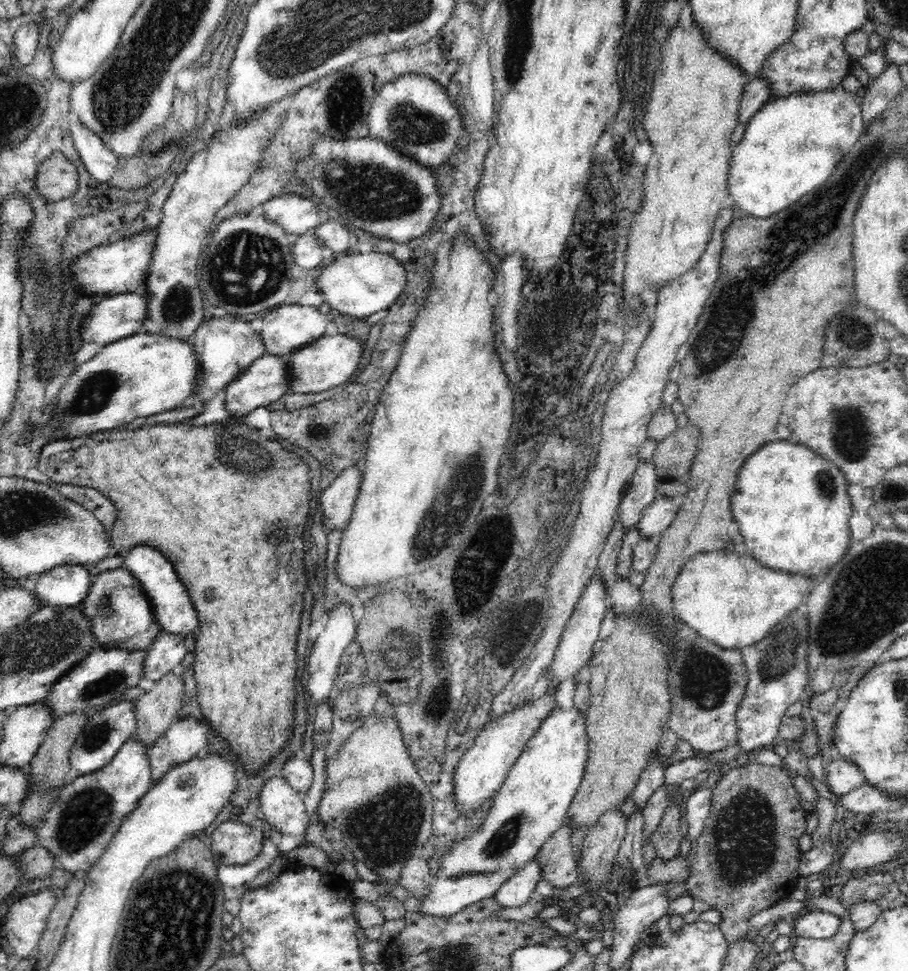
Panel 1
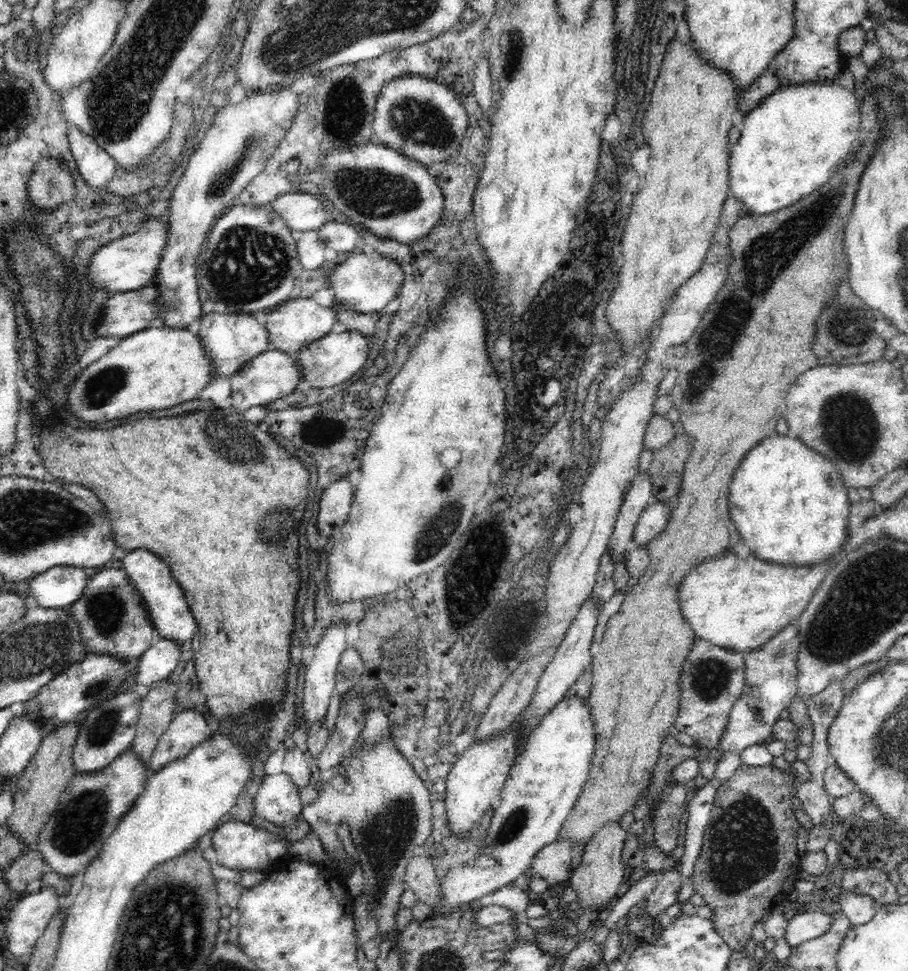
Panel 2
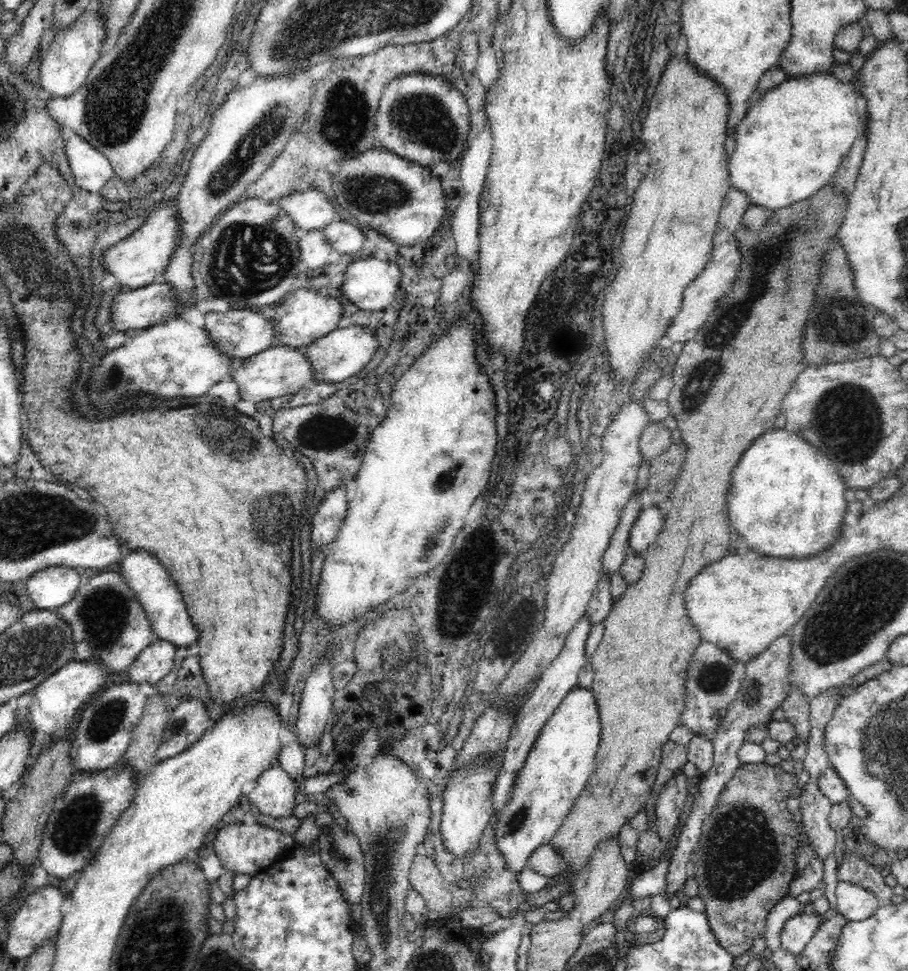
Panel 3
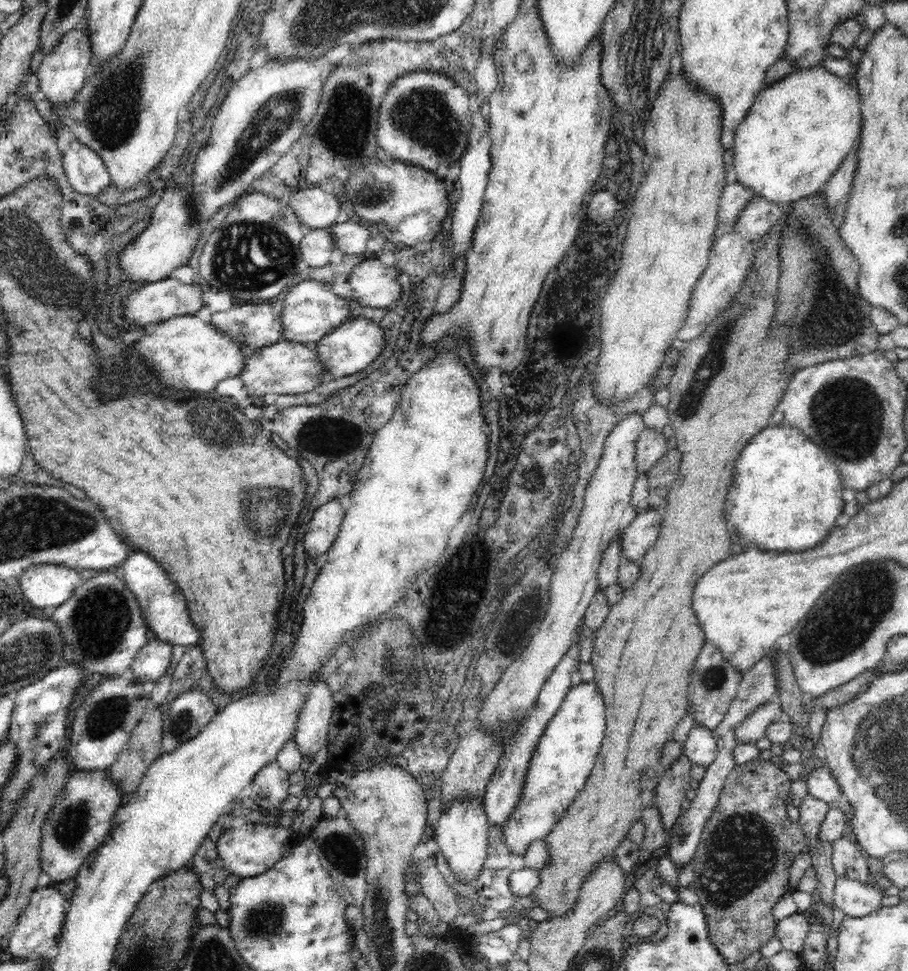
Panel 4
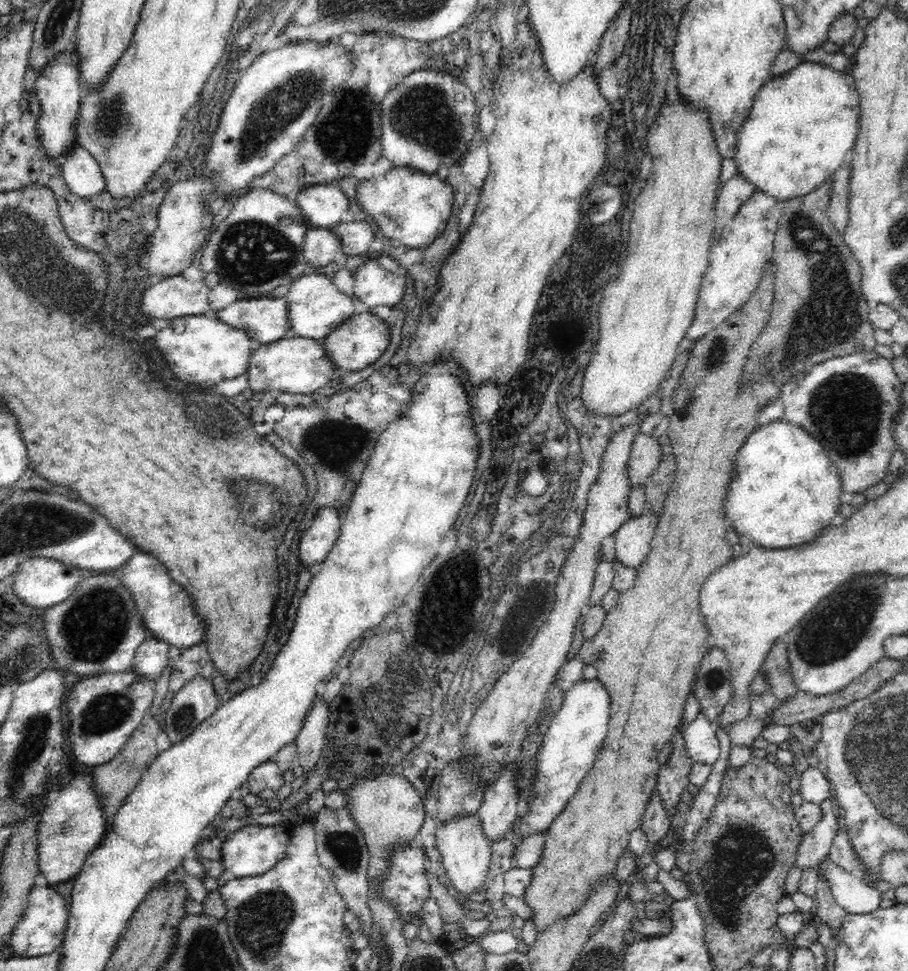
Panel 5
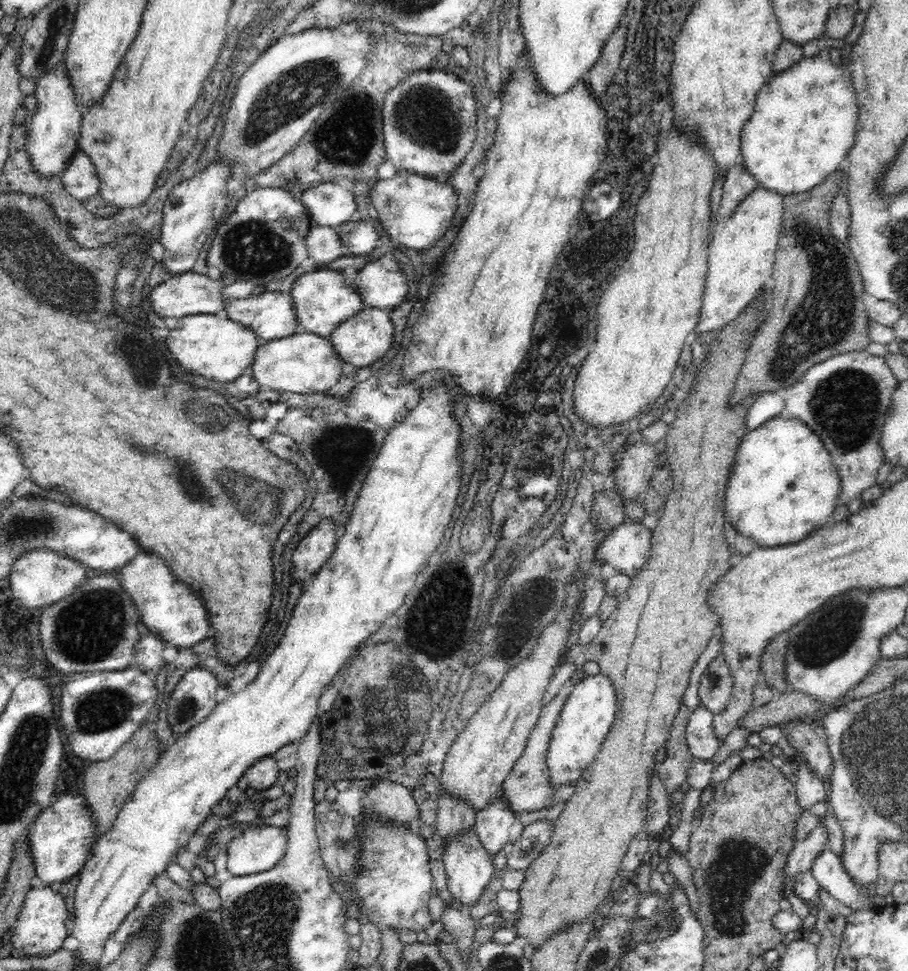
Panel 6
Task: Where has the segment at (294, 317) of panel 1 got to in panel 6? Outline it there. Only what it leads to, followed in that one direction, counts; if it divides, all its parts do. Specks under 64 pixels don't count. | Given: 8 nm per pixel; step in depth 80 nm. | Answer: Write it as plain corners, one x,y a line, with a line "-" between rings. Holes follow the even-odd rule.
320,269
302,273
294,282
290,291
298,332
312,333
321,337
331,336
332,331
362,307
362,297
357,294
354,284
346,285
343,270

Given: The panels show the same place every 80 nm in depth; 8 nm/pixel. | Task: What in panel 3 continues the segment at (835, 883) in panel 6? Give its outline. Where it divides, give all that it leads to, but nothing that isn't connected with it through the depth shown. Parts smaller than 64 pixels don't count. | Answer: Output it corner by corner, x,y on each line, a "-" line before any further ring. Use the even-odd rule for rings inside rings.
840,880
837,882
835,895
838,913
849,921
866,920
881,906
873,892

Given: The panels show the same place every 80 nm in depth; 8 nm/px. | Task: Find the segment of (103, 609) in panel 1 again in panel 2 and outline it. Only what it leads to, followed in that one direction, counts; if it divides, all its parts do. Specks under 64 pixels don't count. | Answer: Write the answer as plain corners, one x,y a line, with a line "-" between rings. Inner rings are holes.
122,568
102,569
92,574
81,597
64,609
80,624
80,639
88,655
108,654
118,659
138,659
157,638
143,598

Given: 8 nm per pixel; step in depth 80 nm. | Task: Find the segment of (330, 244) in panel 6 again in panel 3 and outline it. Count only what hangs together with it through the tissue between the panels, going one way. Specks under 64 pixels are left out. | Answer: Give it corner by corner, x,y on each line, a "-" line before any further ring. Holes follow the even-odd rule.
323,229
301,233
298,246
301,262
304,264
303,269
308,266
308,269
312,268
312,270
328,264
328,256
333,249
326,241
326,233

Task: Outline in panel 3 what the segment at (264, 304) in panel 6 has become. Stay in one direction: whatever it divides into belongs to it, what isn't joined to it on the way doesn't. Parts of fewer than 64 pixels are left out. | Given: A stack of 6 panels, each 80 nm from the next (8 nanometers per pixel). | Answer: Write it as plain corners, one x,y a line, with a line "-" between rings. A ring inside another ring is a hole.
231,306
229,311
211,311
205,314
205,334
213,348
217,348
229,362
240,362
273,346
273,328
270,319
252,309

